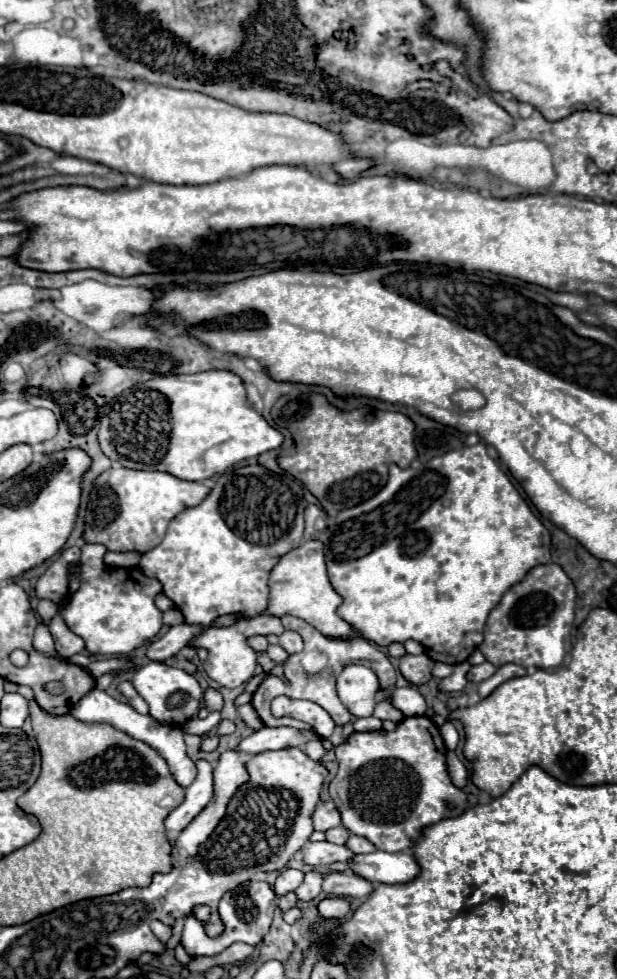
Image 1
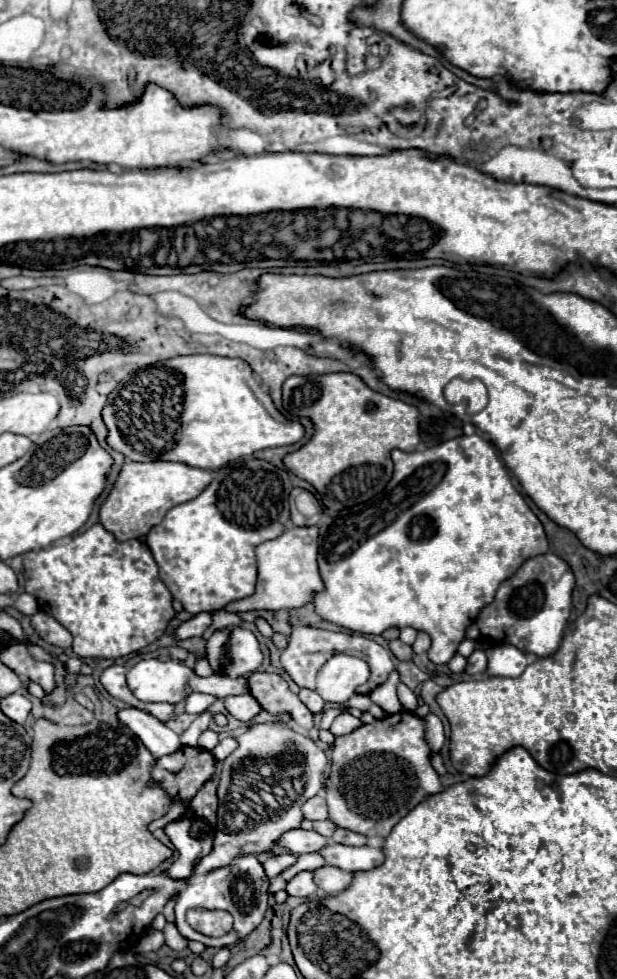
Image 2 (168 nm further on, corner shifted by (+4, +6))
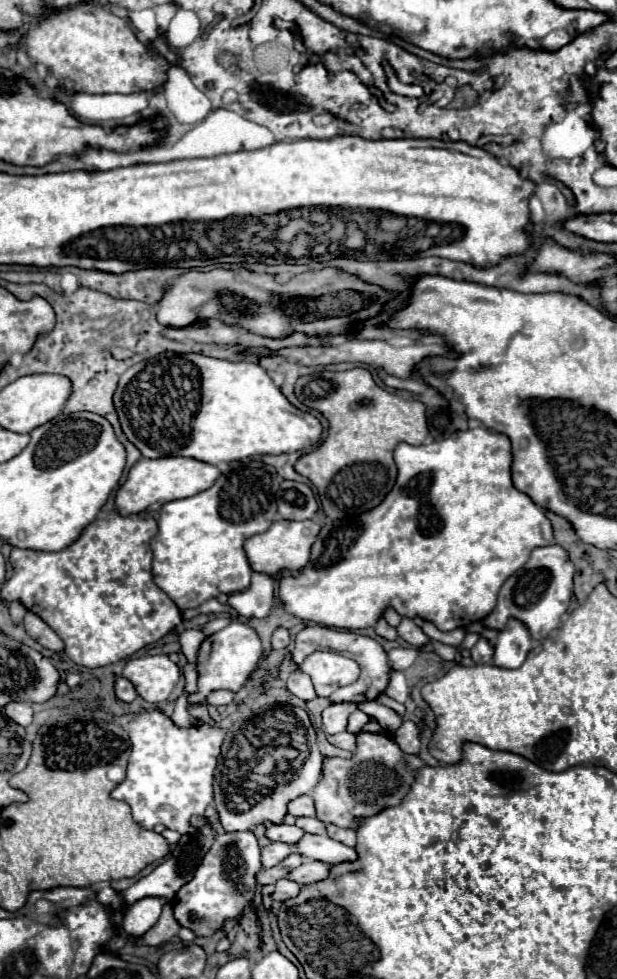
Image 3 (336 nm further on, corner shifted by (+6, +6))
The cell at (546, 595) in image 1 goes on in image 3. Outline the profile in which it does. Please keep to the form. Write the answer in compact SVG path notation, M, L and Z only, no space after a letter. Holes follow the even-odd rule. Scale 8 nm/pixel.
M560 545L534 549L528 563L506 579L498 593L498 603L494 611L482 619L482 625L502 631L510 619L518 619L526 625L532 639L544 641L552 631L560 627L560 619L568 611L572 599L572 577L574 565Z

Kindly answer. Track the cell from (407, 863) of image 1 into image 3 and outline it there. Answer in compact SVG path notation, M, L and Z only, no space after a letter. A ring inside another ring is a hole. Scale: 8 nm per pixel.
M306 833L306 837L302 837L302 841L298 841L296 851L306 859L322 861L328 865L338 865L344 861L358 859L358 853L354 847L342 845L340 841L334 841L328 835L308 835Z

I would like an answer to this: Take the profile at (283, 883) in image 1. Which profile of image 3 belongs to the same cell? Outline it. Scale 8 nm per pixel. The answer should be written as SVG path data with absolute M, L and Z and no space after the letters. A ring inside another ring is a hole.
M270 843L262 849L262 865L264 867L274 867L278 865L282 859L286 859L294 849L290 845L282 845L282 843Z

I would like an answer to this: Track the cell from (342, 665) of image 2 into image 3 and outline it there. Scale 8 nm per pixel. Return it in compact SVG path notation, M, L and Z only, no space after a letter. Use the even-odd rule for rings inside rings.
M334 651L312 653L300 665L300 671L310 675L318 697L330 697L336 689L346 687L360 677L358 663Z

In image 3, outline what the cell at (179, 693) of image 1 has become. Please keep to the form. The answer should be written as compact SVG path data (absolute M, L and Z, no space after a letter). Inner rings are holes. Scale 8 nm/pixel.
M144 655L141 657L135 657L130 659L124 667L124 673L122 673L134 687L136 687L136 693L148 701L148 703L162 703L170 697L175 685L180 679L180 669L178 665L172 662L167 655Z

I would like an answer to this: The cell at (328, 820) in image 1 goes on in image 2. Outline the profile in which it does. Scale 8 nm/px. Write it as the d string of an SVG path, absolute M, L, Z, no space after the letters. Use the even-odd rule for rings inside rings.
M316 795L312 799L308 799L304 805L302 805L302 815L310 821L318 821L318 819L326 819L328 817L328 807L326 807L326 801L324 797Z

